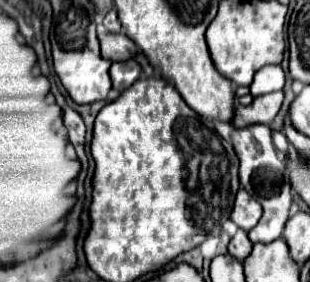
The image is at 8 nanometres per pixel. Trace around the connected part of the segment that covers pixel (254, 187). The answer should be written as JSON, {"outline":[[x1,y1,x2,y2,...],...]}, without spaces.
{"outline":[[248,125,242,129,234,129,232,131,232,145,234,151,240,159,240,185,256,199,262,203,264,207,264,215,258,221,258,225,248,233,250,241,262,241,262,243,270,243,274,239,278,239,282,235,284,223,288,221,288,211,292,205,292,187,290,181,286,177,286,167,284,167,284,159,278,157,274,145,272,145,272,137,270,137,270,127,268,125]]}

